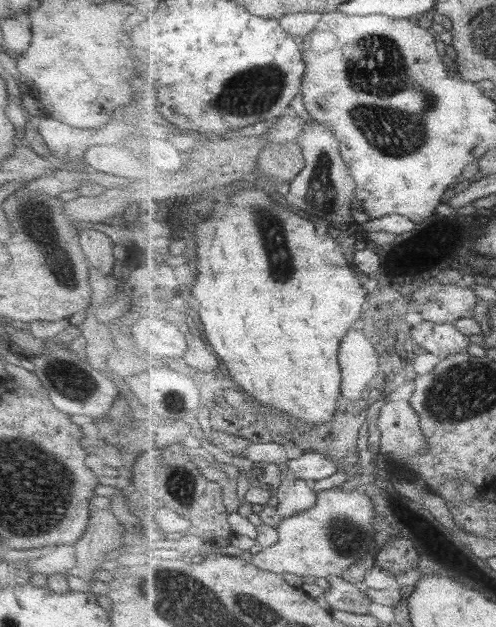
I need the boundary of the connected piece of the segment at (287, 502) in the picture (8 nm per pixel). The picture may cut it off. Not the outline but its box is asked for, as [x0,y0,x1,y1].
[274,476,317,520]

